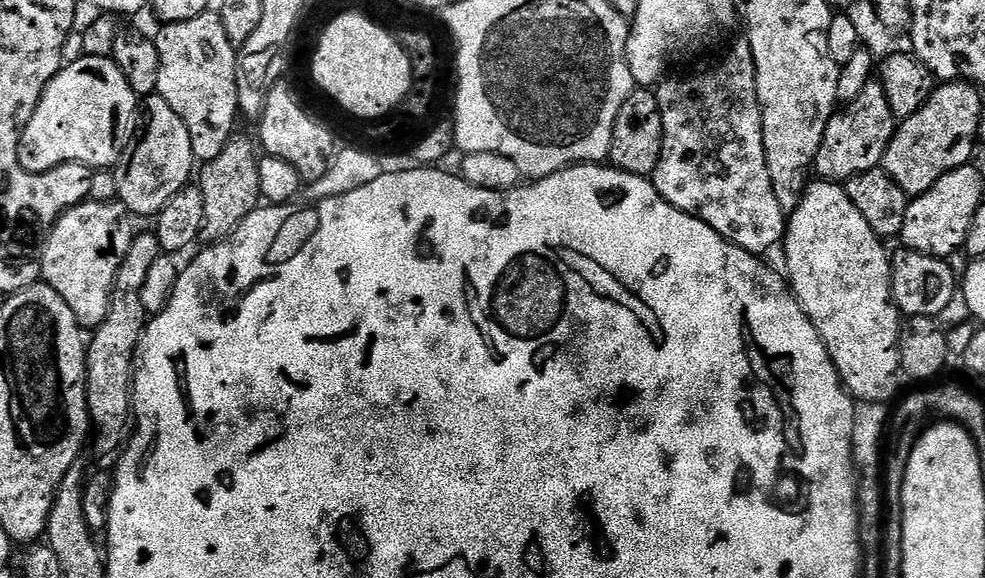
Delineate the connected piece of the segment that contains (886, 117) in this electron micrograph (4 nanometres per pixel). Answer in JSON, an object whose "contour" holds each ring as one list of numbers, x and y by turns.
{"contour":[[879,79,869,80,856,100,847,101,833,112,822,138,822,146,818,146,815,175,822,180,843,182,872,168,881,167,897,127,897,118,890,110,890,102,886,100,886,90,880,85]]}

